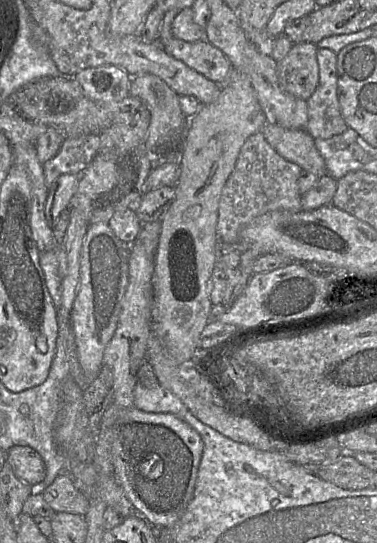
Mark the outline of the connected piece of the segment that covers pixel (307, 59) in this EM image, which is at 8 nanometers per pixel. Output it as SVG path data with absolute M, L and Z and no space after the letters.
M295 43L283 60L278 62L278 79L289 94L308 100L319 83L317 44Z

